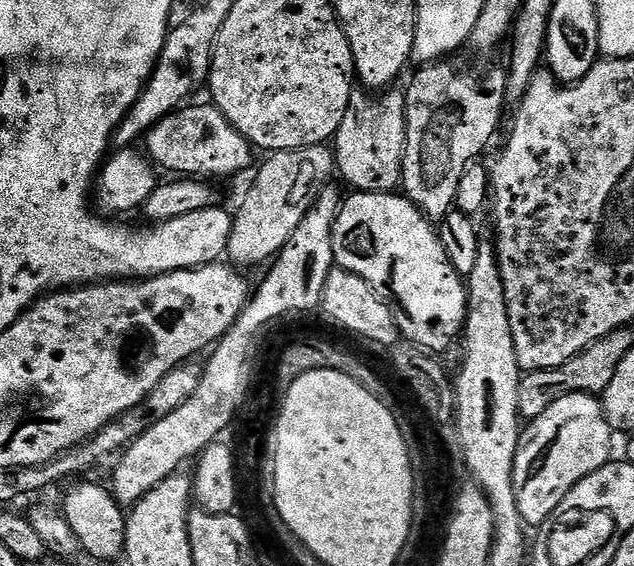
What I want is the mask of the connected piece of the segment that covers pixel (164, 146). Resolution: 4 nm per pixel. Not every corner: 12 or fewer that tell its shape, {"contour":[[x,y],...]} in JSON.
{"contour":[[214,103],[188,104],[146,133],[160,170],[235,177],[253,147]]}

